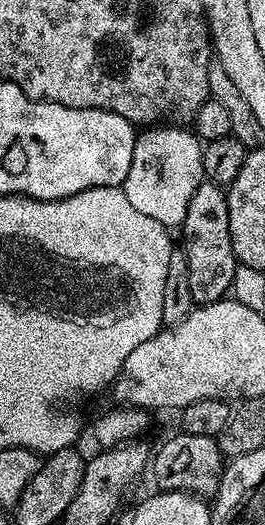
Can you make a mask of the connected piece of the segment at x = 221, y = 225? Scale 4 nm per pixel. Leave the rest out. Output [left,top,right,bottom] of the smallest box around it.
[181,182,237,305]

